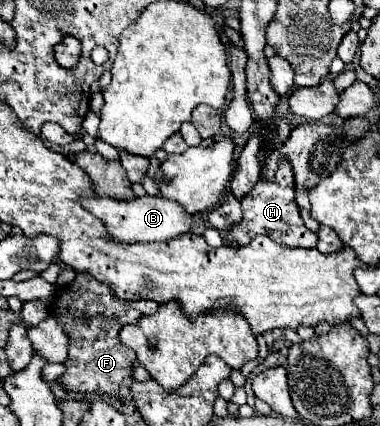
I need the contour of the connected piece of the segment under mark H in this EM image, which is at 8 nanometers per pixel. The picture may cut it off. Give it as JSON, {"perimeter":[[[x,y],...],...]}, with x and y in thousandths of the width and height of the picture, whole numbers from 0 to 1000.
{"perimeter":[[[737,371],[721,427],[689,427],[684,437],[668,437],[668,446],[658,446],[658,455],[647,455],[632,474],[642,493],[632,526],[611,531],[605,540],[584,540],[584,554],[595,559],[600,573],[637,577],[653,573],[668,554],[695,549],[758,582],[832,582],[837,554],[800,531],[789,493],[774,474],[774,399],[763,380],[753,380],[753,371]]]}

